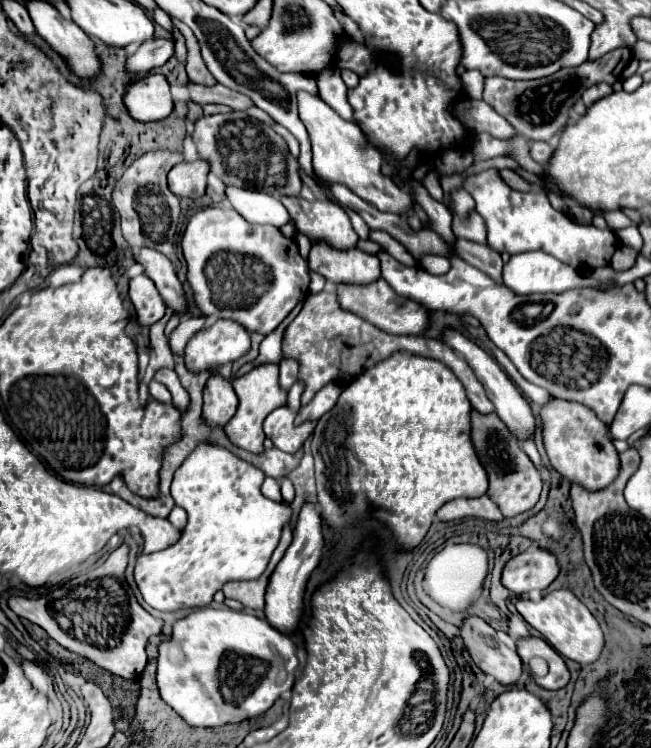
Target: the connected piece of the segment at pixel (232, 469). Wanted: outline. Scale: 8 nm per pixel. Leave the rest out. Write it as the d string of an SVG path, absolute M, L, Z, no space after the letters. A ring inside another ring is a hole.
M198 446L176 470L172 482L172 496L176 506L188 512L188 524L182 532L178 544L154 552L140 554L134 578L142 592L142 598L156 610L174 612L180 608L202 608L212 602L212 596L230 580L256 580L266 570L272 552L276 550L282 528L292 520L292 508L272 502L262 496L260 486L264 482L264 472L236 458L232 452L218 446Z

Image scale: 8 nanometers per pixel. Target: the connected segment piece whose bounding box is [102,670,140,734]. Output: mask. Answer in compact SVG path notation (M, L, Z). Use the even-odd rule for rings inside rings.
M104 670L104 694L108 696L114 714L116 714L116 728L122 732L130 732L132 718L136 714L136 702L140 698L140 684L136 680L124 680Z

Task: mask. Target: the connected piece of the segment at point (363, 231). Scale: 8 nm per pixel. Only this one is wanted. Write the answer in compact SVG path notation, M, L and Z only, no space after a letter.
M339 202L338 206L340 206L348 214L352 227L357 233L358 237L362 240L366 240L369 236L370 229L362 217L359 214L356 214L356 212L354 212L352 209L340 204Z

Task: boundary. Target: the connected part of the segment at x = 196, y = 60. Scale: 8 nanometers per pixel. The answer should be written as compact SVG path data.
M172 18L174 26L182 32L182 36L186 38L186 48L188 48L188 60L186 60L186 72L191 82L204 86L213 86L217 82L215 78L208 72L208 68L204 66L204 60L200 58L200 46L198 40L194 36L194 32L182 24L178 18Z

